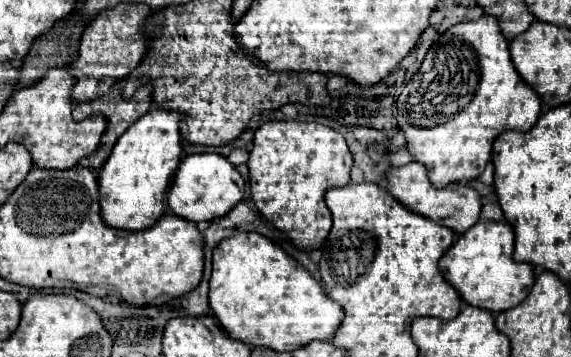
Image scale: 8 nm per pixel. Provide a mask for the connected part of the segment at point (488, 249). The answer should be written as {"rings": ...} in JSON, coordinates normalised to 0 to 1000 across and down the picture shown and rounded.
{"rings":[[[837,622],[820,650],[813,650],[799,683],[771,723],[767,751],[778,784],[806,818],[806,835],[823,857],[855,868],[855,874],[883,874],[911,852],[932,796],[935,762],[928,739],[900,734],[900,650],[886,622]]]}

